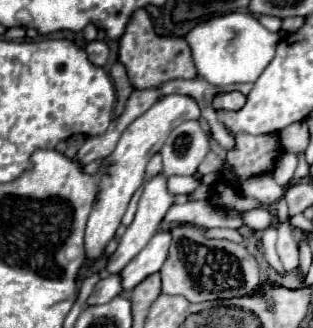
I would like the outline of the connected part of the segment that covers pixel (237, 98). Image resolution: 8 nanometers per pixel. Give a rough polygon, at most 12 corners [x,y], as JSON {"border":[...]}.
{"border":[[241,91],[213,97],[215,111],[239,111],[247,97]]}

